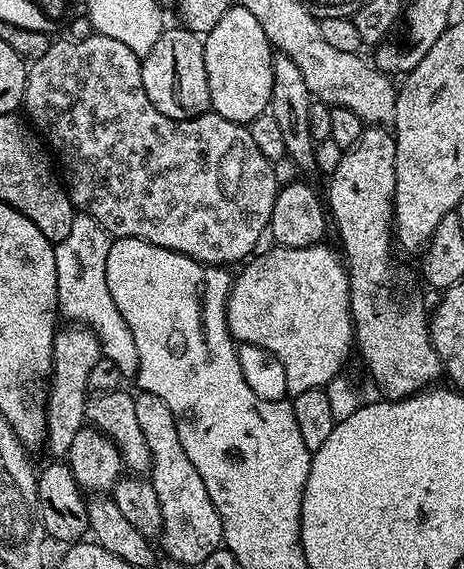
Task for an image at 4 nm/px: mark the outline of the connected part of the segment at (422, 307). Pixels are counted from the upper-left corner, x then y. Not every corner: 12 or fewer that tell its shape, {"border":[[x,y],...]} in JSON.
{"border":[[370,125],[329,176],[356,351],[383,400],[444,375],[394,264],[396,145]]}

